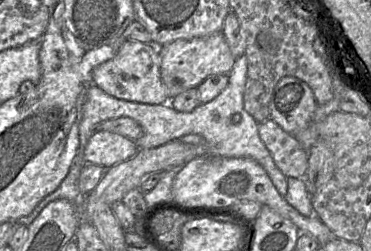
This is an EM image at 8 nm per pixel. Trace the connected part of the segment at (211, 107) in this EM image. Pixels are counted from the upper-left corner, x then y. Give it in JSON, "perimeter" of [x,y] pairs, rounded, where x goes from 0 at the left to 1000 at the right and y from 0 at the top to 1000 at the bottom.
{"perimeter":[[[660,215],[636,231],[633,255],[620,283],[617,299],[617,331],[609,351],[577,394],[563,402],[561,410],[539,410],[523,438],[512,446],[482,446],[472,438],[458,410],[442,414],[391,414],[391,410],[369,410],[356,402],[342,402],[332,394],[310,390],[286,367],[280,367],[272,351],[267,351],[253,331],[243,335],[232,363],[232,398],[221,430],[221,470],[213,498],[213,586],[208,594],[208,610],[194,641],[194,653],[186,669],[183,693],[175,713],[164,725],[159,745],[119,785],[92,829],[81,857],[73,861],[67,884],[75,900],[108,849],[111,841],[137,805],[148,797],[183,797],[197,809],[210,809],[218,793],[218,769],[213,757],[213,705],[221,681],[221,669],[229,653],[224,602],[232,582],[232,570],[251,526],[261,514],[261,498],[270,490],[310,474],[321,466],[348,466],[364,478],[383,510],[383,538],[375,554],[364,562],[372,598],[388,598],[402,590],[426,586],[442,578],[458,562],[480,558],[488,546],[509,534],[531,534],[544,542],[553,570],[558,574],[558,606],[566,618],[550,622],[596,622],[615,629],[674,629],[695,645],[706,669],[717,681],[733,729],[744,745],[747,761],[768,785],[774,805],[787,817],[795,833],[801,833],[811,853],[822,861],[852,861],[849,837],[841,817],[841,801],[836,789],[836,769],[830,765],[830,733],[822,709],[798,709],[779,705],[774,709],[760,681],[744,661],[728,606],[706,566],[698,542],[698,490],[687,482],[687,474],[658,434],[658,359],[666,315],[666,227]]]}

